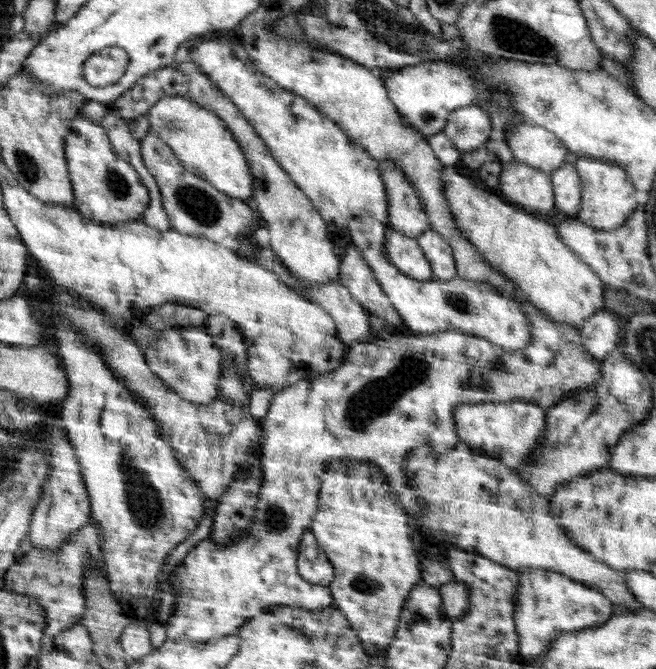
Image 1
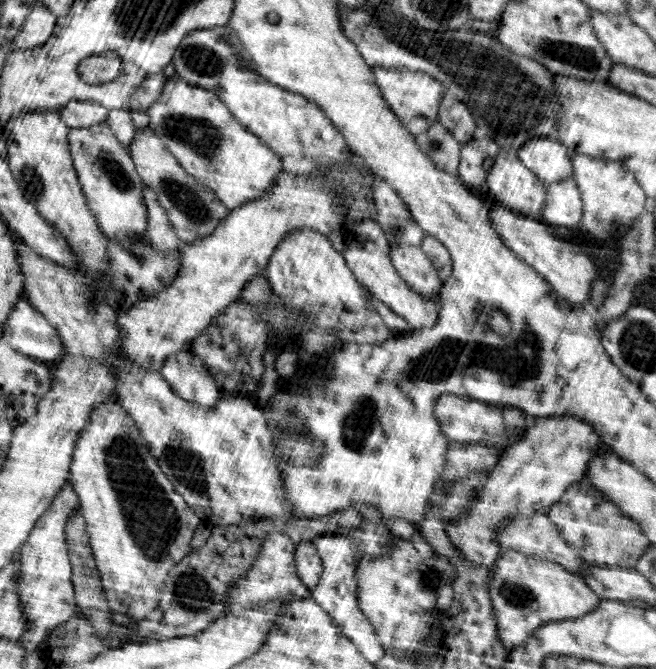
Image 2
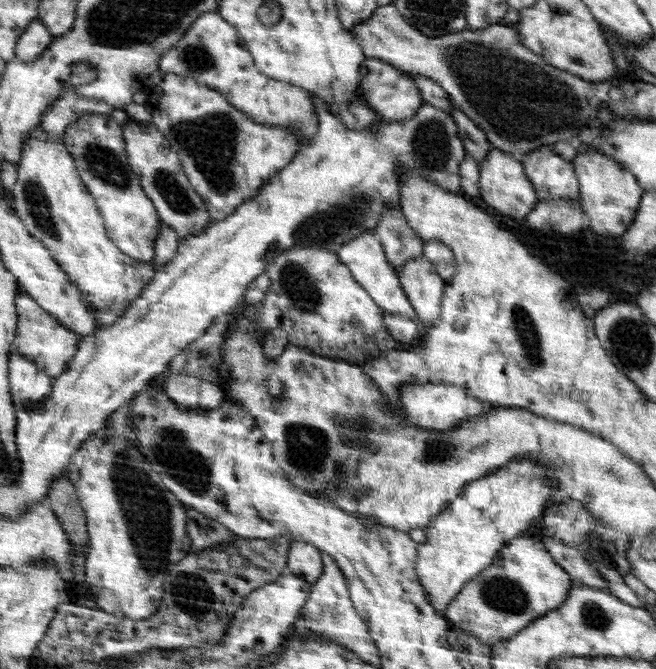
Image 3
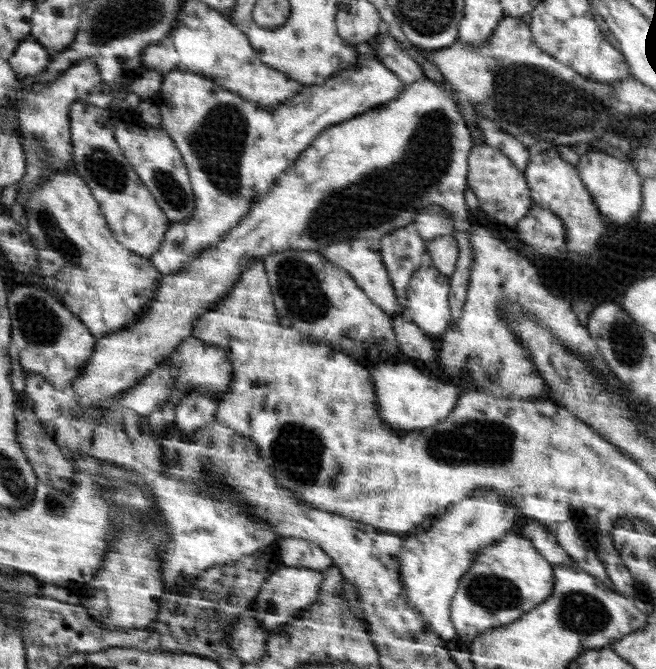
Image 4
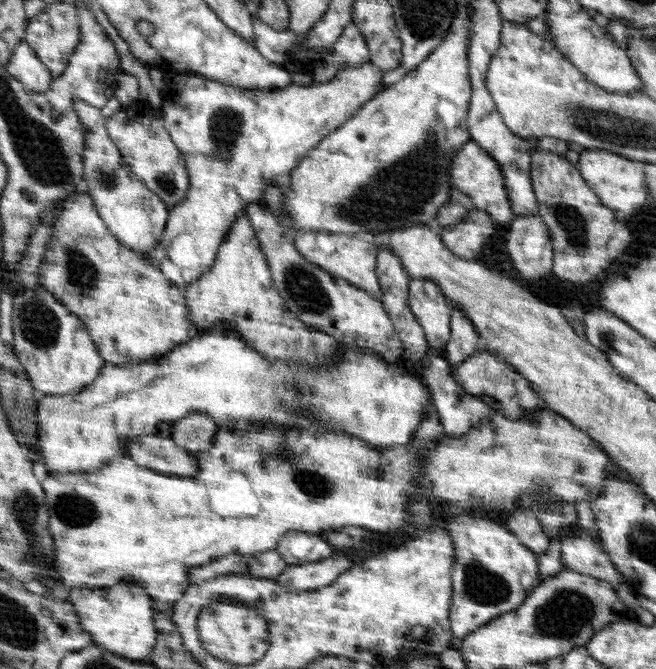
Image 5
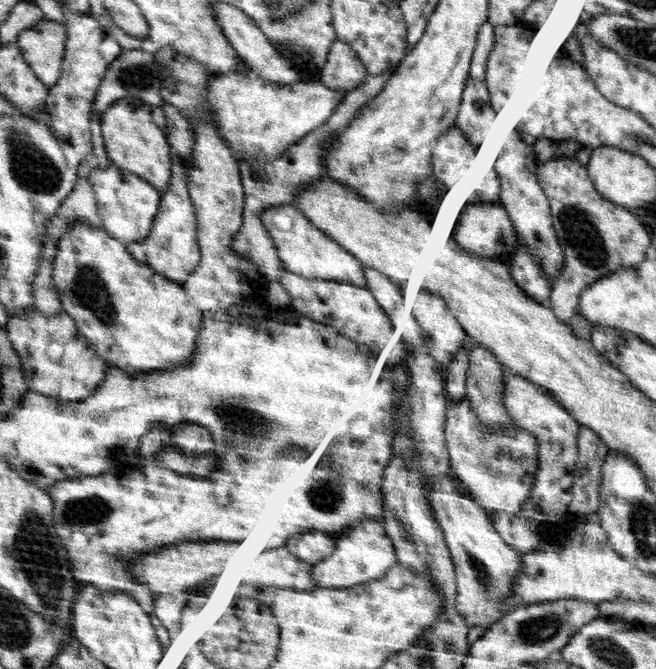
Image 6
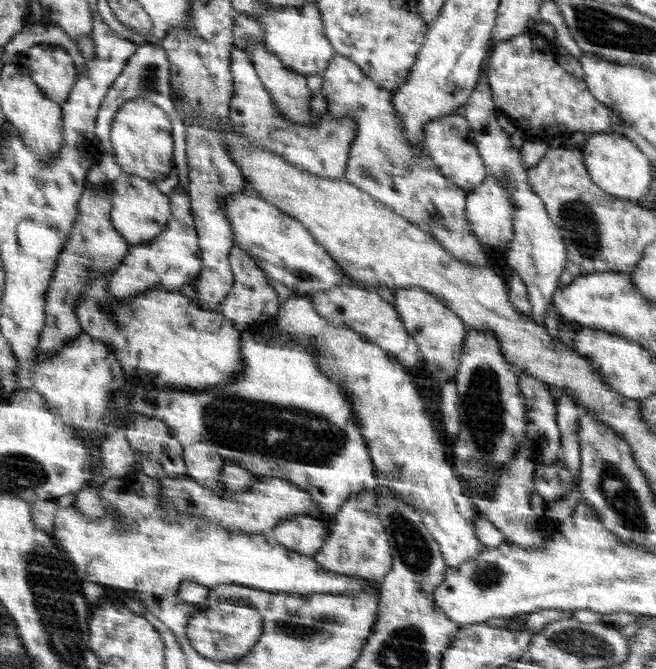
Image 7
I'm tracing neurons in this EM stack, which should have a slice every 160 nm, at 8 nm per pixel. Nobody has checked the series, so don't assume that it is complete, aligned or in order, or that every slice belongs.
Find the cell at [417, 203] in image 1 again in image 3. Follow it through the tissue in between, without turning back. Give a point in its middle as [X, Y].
[402, 243]

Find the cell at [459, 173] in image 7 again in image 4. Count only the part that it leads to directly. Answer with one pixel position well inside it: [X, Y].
[493, 177]

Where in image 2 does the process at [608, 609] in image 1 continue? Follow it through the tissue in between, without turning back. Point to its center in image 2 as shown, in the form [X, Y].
[525, 590]

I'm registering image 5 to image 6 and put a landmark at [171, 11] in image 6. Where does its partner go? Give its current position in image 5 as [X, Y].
[177, 15]

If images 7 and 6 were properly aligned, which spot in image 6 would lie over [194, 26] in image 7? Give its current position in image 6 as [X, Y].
[189, 23]

